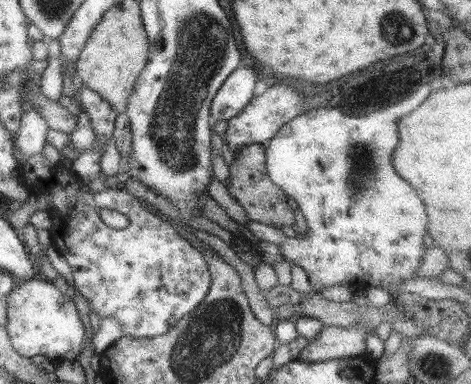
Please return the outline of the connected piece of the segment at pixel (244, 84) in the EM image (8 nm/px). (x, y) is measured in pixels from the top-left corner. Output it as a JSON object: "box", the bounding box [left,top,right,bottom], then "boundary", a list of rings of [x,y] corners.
{"box":[209,67,257,121],"boundary":[[[251,67],[234,69],[211,100],[209,107],[211,121],[229,121],[236,117],[254,97],[255,83],[257,83],[257,73]]]}

